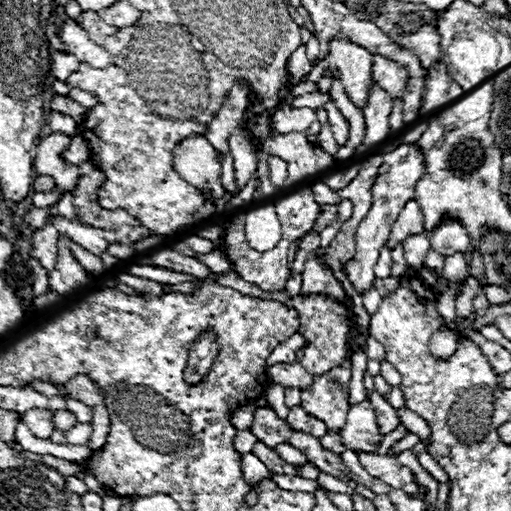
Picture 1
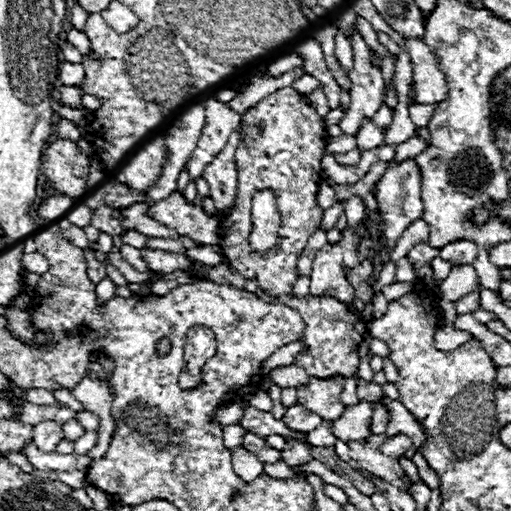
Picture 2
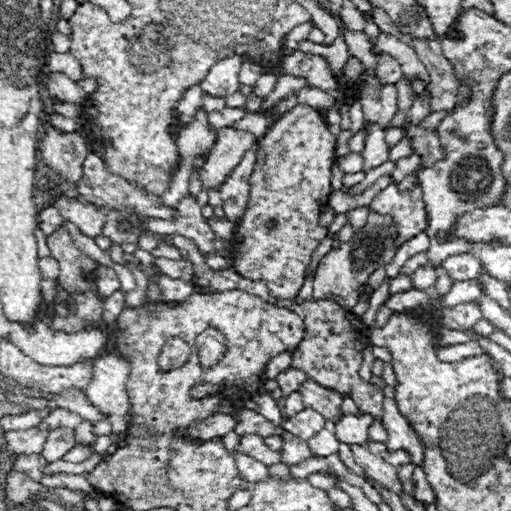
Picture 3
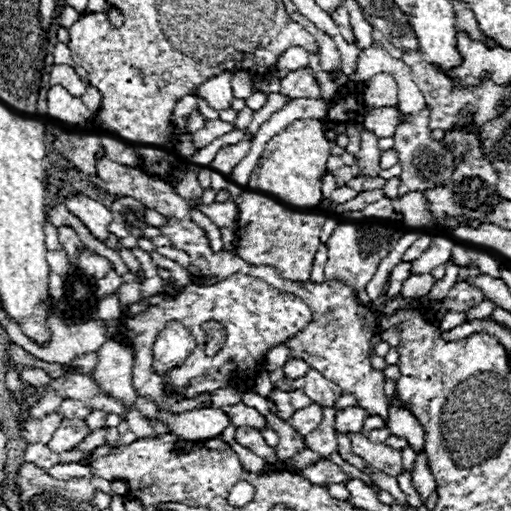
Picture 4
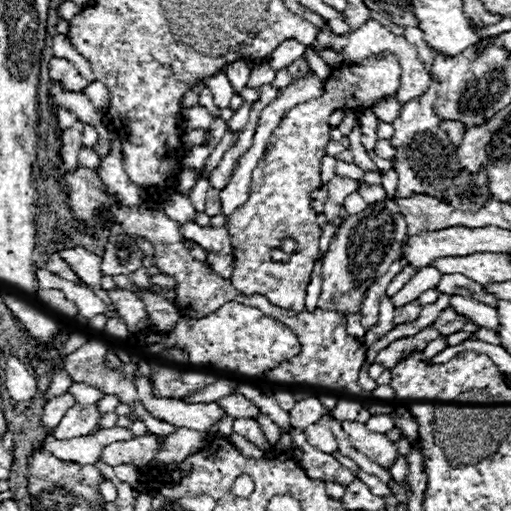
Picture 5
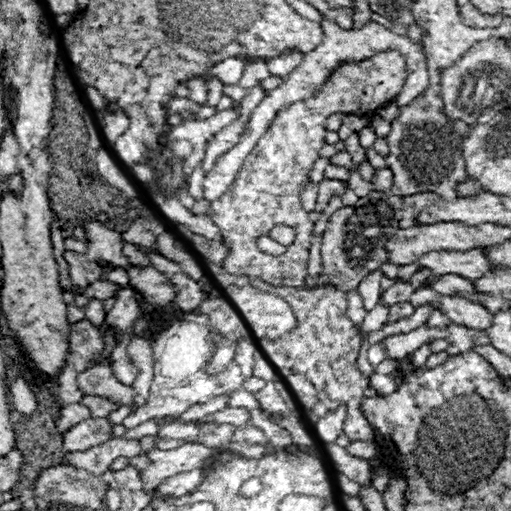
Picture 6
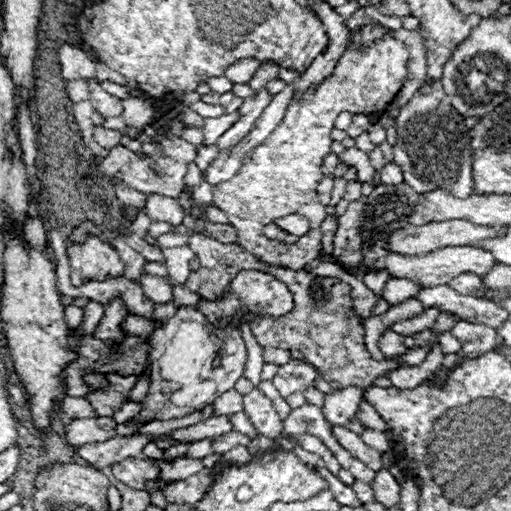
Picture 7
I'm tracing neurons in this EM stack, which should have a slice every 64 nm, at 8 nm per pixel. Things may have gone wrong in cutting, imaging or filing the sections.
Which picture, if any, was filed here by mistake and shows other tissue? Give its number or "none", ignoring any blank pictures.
none

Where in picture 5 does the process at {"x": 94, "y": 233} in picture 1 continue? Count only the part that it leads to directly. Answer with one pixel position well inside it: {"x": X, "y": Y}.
{"x": 87, "y": 265}

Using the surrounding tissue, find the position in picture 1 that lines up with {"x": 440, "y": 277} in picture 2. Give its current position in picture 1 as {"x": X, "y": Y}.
{"x": 433, "y": 276}

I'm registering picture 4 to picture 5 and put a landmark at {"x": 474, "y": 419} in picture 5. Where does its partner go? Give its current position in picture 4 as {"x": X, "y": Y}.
{"x": 477, "y": 427}

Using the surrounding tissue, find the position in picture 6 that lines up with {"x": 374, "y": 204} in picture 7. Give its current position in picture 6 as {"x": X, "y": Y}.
{"x": 359, "y": 208}

